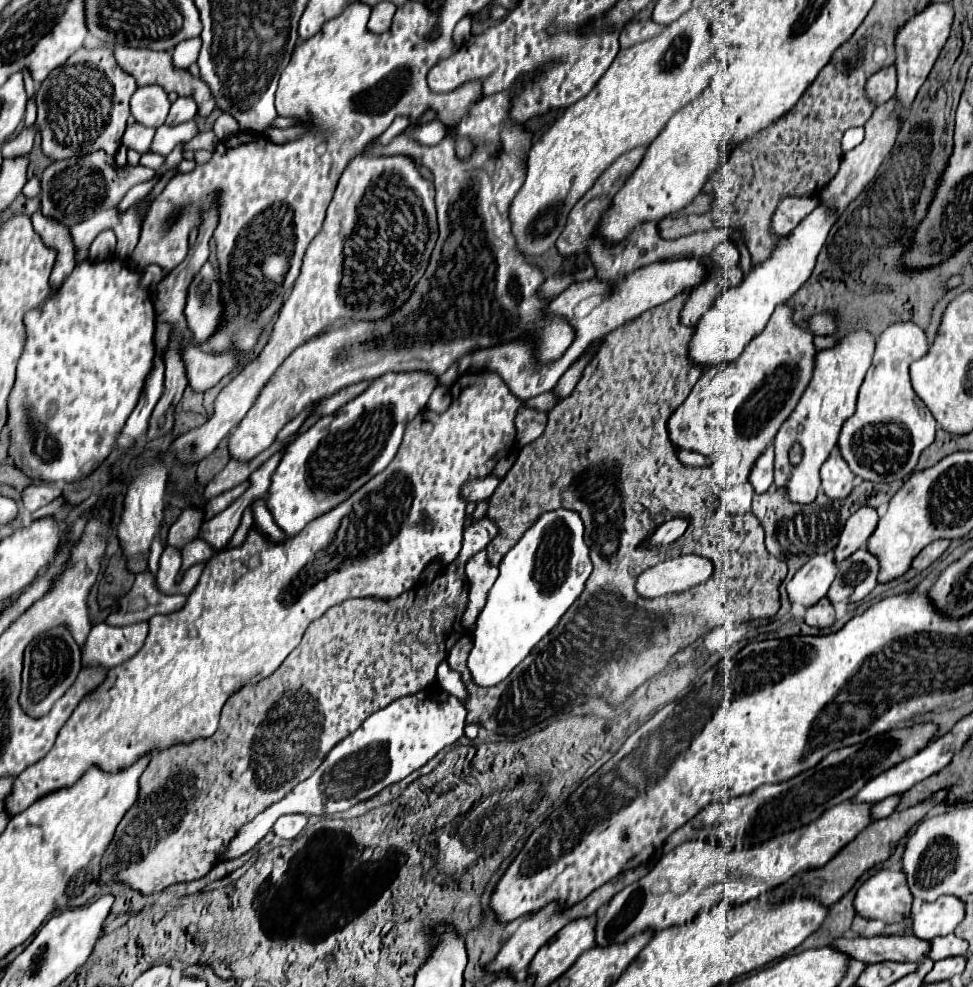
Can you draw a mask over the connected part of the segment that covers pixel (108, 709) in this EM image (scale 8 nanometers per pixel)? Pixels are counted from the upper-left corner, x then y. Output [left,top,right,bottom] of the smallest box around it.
[5,370,559,818]

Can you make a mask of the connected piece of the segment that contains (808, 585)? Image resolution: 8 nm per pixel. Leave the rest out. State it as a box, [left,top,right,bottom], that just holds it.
[787,554,837,608]

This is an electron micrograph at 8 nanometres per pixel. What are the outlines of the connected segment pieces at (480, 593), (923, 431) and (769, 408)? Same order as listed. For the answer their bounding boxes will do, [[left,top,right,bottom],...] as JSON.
[[461,550,499,632],[839,322,937,484],[667,304,817,486]]

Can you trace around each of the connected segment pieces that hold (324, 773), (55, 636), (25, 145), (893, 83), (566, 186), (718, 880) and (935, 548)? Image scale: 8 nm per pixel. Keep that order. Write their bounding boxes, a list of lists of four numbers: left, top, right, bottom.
[[217,684,465,862],[21,626,81,718],[1,126,37,158],[867,66,897,104],[509,10,725,256],[595,802,871,944],[913,540,949,572]]

